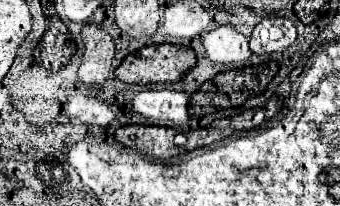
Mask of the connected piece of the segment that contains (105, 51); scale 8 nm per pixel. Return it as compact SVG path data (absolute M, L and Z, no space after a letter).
M96 24L82 26L82 40L86 52L78 68L78 78L86 84L104 84L112 74L114 42L110 34Z

